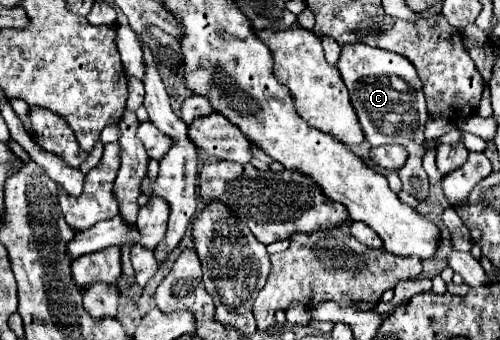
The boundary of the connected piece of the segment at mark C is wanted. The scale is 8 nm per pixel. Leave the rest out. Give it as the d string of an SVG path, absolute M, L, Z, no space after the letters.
M348 44L342 48L338 70L342 74L344 84L348 86L352 106L360 116L360 124L370 146L402 144L408 150L408 162L398 170L402 188L416 200L424 202L430 192L428 176L422 170L424 124L428 120L428 110L420 78L416 76L416 70L412 68L410 60L400 54L378 50L366 44Z

